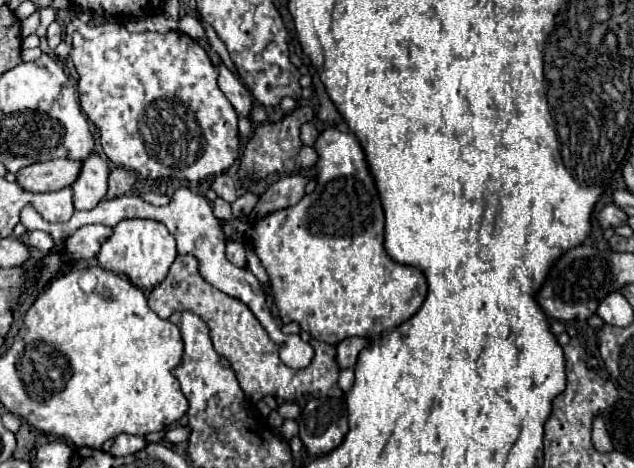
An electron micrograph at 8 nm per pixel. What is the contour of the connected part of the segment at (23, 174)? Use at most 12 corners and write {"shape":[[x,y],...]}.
{"shape":[[57,158],[17,172],[27,192],[71,186],[79,162]]}

